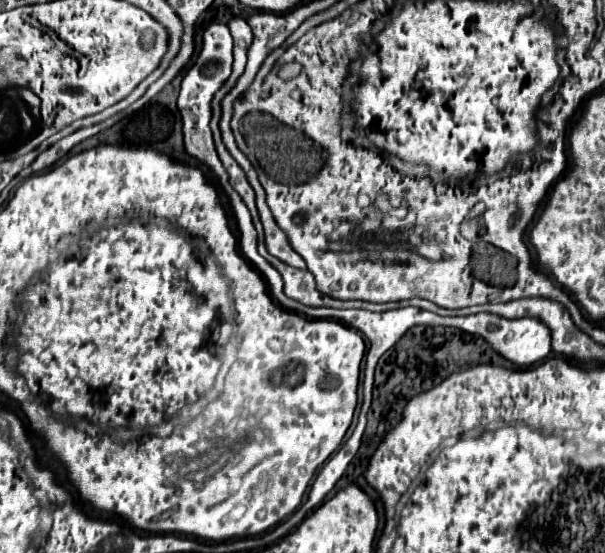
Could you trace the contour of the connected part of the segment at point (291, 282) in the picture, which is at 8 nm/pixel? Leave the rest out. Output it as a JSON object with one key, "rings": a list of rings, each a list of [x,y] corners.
{"rings":[[[246,203],[246,207],[250,209],[252,213],[252,221],[254,225],[258,227],[258,253],[268,261],[272,263],[274,269],[278,269],[278,273],[282,275],[284,279],[284,293],[298,301],[298,303],[304,303],[308,307],[334,307],[334,309],[366,309],[366,311],[390,311],[390,309],[396,309],[396,307],[404,307],[408,305],[406,301],[400,301],[400,303],[384,303],[384,305],[376,305],[376,303],[368,303],[368,301],[338,301],[338,299],[332,299],[328,295],[320,295],[320,291],[316,289],[314,285],[314,277],[308,273],[308,271],[302,271],[302,269],[294,269],[282,261],[278,261],[276,257],[272,257],[266,247],[264,247],[264,235],[260,231],[260,219],[258,219],[258,211],[256,211],[256,205],[254,203]]]}

